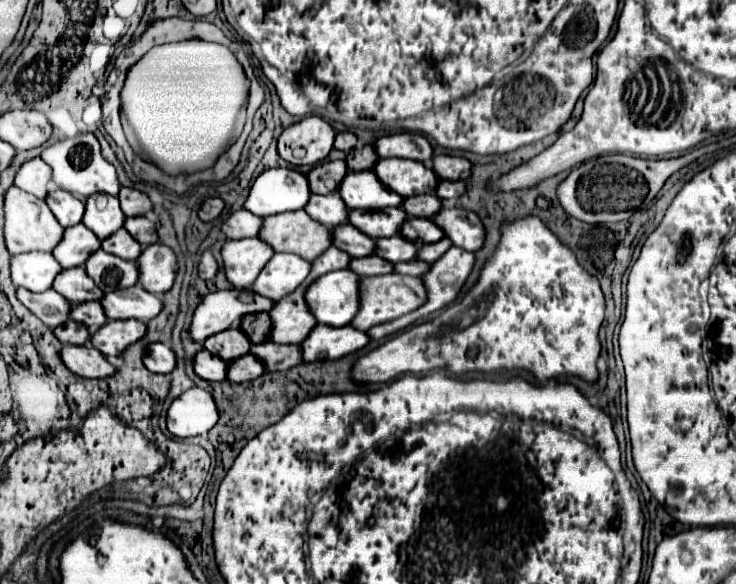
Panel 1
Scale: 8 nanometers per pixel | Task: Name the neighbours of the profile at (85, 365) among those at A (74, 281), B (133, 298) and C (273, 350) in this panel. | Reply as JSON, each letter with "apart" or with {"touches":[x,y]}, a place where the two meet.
{"A":"apart","B":"apart","C":"apart"}

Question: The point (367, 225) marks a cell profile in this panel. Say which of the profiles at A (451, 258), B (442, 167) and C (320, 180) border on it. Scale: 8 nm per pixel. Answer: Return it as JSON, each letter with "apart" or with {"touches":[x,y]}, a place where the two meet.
{"A":"apart","B":"apart","C":"apart"}

